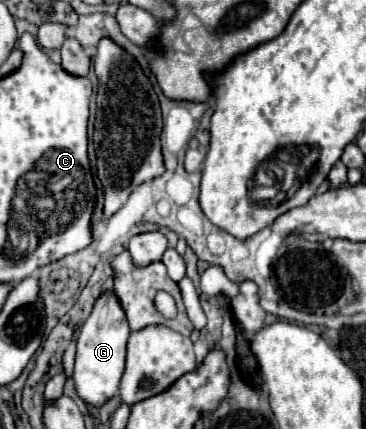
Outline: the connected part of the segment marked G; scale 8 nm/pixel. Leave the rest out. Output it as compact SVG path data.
M113 291L103 293L87 317L87 321L81 327L81 335L77 339L77 357L75 357L75 371L73 371L73 383L77 395L83 399L89 407L101 407L105 401L109 401L117 389L125 367L125 345L129 337L129 325L125 321L125 313L121 313L121 305L117 305L117 297L113 297Z

